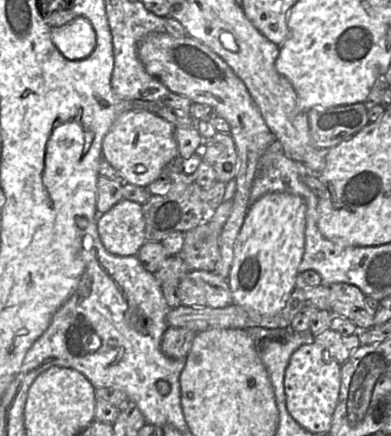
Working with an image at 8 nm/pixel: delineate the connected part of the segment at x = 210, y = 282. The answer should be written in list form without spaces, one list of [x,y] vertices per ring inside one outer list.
[[[190,271],[178,289],[182,306],[223,308],[233,304],[228,281],[214,272]]]

